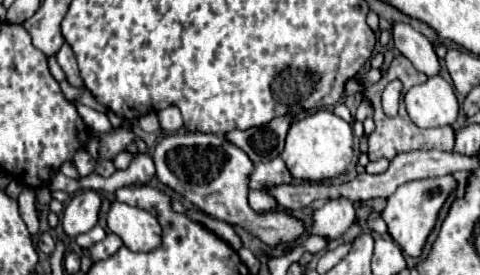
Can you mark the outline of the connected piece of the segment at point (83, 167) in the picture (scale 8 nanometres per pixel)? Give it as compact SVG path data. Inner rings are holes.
M79 151L73 161L75 161L77 171L79 171L81 177L87 177L87 175L93 173L93 169L95 169L95 159L93 159L87 151Z

